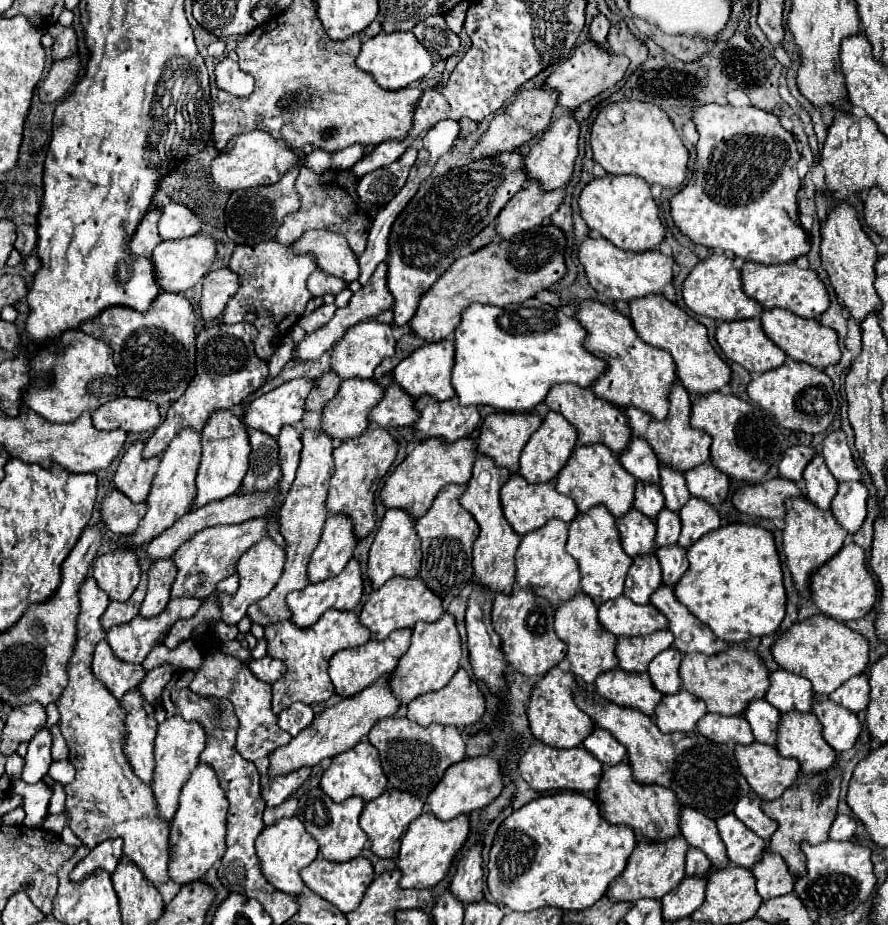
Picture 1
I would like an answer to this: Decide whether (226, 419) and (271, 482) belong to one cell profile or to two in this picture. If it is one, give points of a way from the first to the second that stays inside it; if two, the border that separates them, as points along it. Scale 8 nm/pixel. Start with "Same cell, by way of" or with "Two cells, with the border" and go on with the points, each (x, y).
Two cells, with the border (238, 493), (241, 489), (242, 481), (245, 479), (245, 474), (249, 469), (249, 456), (251, 455), (251, 443), (249, 442), (244, 425)

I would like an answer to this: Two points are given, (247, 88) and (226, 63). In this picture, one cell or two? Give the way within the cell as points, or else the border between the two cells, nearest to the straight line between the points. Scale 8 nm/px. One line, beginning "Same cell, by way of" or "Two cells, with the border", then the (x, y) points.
Same cell, by way of (227, 84)

